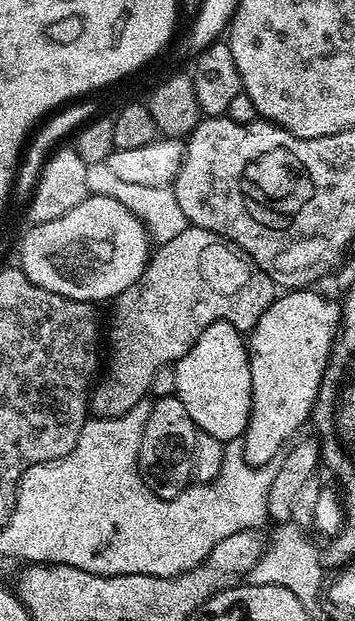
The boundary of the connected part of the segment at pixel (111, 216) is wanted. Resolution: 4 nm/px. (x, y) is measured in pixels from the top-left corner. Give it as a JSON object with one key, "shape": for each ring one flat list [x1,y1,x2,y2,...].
{"shape":[[90,194,67,214,28,230,21,240,21,272,35,286,72,300,112,302,141,277,149,264,149,233,143,222,115,198]]}

